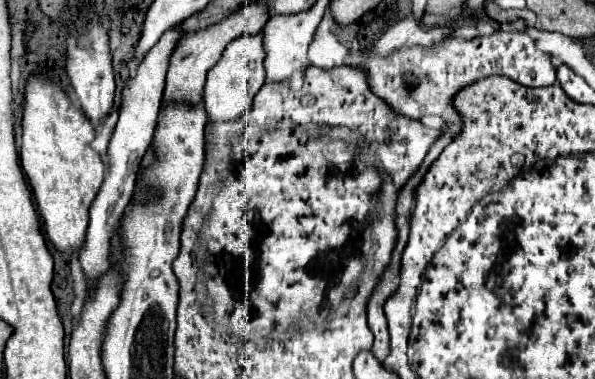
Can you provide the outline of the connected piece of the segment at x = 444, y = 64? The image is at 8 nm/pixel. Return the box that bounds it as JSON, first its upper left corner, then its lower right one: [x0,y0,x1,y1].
[346,30,556,362]

